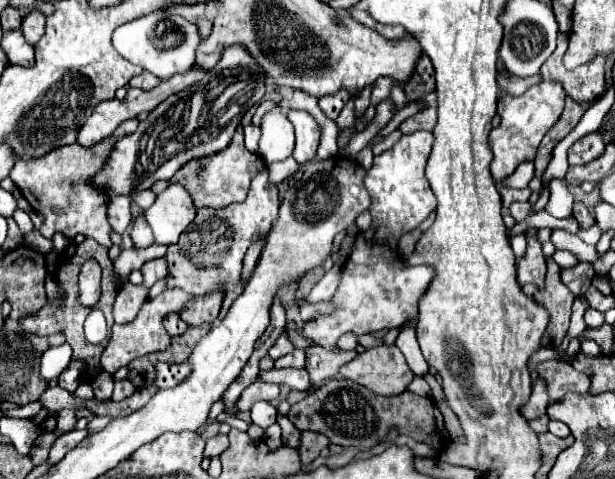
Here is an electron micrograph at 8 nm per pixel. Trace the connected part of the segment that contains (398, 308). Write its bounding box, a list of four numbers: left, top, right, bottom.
[302,132,436,350]

